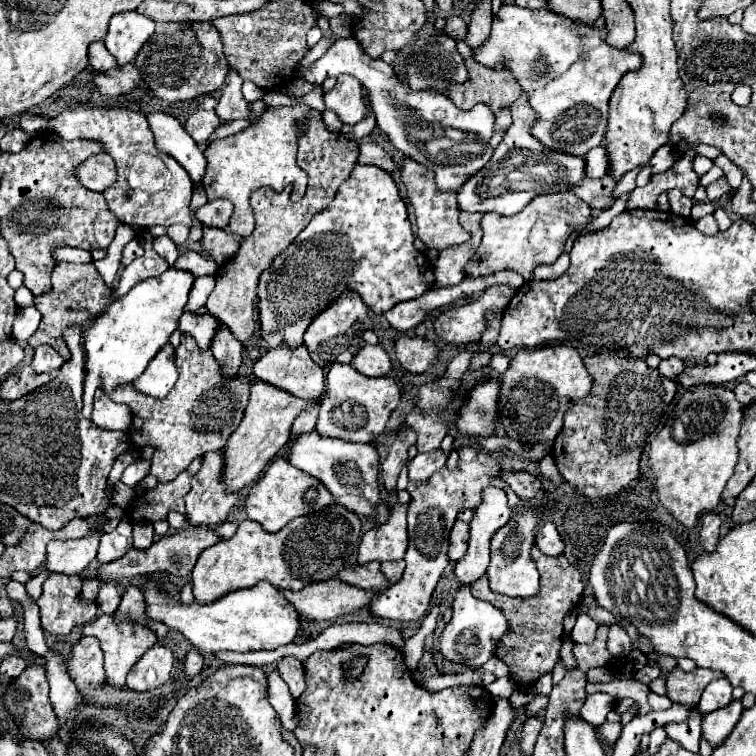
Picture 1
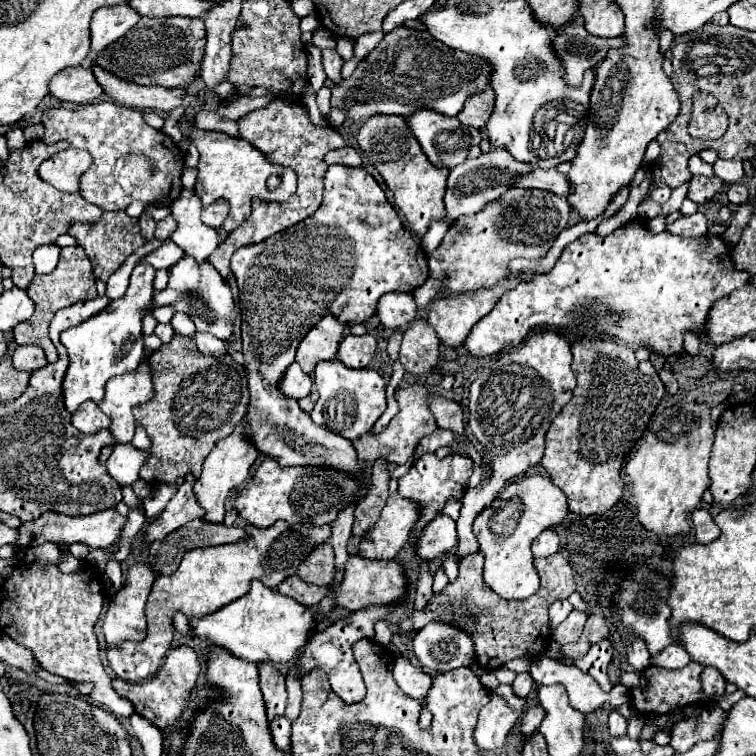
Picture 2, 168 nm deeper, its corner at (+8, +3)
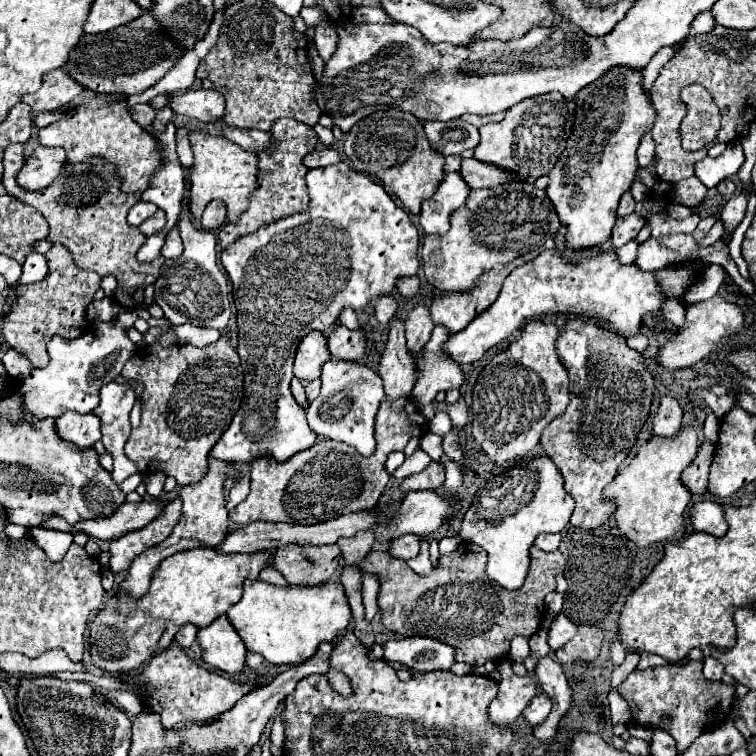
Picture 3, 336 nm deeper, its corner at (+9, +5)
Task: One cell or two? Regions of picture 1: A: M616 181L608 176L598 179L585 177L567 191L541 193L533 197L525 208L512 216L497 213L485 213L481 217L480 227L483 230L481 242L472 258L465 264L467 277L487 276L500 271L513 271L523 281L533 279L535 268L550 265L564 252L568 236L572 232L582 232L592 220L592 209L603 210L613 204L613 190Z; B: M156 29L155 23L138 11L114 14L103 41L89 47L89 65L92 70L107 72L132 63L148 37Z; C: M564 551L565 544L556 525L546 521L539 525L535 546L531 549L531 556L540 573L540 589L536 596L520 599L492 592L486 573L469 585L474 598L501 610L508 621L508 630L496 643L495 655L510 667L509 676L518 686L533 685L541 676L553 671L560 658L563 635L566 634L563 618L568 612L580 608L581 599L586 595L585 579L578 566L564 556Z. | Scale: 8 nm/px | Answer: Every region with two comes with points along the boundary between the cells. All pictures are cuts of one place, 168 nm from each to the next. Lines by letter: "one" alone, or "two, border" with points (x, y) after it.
A: two, border (567, 190), (579, 197), (591, 209)
B: two, border (103, 40), (104, 48), (119, 65)
C: two, border (535, 544), (548, 556), (562, 554)

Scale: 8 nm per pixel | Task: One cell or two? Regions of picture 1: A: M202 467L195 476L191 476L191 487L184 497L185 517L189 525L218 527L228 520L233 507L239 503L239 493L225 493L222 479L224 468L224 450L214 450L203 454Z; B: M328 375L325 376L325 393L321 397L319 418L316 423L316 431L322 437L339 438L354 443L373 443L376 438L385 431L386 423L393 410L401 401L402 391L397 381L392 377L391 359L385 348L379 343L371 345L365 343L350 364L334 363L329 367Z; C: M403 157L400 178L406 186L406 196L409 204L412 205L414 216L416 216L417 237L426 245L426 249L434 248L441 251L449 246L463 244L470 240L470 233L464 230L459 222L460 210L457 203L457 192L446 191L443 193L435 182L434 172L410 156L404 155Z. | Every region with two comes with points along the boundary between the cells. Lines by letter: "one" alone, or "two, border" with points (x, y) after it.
A: one
B: two, border (352, 363), (361, 373), (371, 377), (390, 375)
C: one

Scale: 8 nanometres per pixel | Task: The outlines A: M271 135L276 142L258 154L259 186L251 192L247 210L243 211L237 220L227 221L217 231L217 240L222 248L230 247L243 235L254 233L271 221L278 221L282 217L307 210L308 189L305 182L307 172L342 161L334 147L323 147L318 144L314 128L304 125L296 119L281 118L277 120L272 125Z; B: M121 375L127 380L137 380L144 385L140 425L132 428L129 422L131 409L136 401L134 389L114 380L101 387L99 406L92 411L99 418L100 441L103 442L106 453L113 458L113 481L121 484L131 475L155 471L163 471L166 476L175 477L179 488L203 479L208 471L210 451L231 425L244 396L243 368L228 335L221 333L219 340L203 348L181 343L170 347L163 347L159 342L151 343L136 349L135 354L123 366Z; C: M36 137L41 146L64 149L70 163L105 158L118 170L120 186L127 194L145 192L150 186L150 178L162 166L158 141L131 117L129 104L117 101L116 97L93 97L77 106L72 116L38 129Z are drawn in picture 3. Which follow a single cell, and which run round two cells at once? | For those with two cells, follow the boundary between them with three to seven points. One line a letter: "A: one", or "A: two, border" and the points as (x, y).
A: two, border (317, 143), (301, 160), (310, 169)
B: two, border (132, 428), (124, 442), (123, 452), (140, 473)
C: one

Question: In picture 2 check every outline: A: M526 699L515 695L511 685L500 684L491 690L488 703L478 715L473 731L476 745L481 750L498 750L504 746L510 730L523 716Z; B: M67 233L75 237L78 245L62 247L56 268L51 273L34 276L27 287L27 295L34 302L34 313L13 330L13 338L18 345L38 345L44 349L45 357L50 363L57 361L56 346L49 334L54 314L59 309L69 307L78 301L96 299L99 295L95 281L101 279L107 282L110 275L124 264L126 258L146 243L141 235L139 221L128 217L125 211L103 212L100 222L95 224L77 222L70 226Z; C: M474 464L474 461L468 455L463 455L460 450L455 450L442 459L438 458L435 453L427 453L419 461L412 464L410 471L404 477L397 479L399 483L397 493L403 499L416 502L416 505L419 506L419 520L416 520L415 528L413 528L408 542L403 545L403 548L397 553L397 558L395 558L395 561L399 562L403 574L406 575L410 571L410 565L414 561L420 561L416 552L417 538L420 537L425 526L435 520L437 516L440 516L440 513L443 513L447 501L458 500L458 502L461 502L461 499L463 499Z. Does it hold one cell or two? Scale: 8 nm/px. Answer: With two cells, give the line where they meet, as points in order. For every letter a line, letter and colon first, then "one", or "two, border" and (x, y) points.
A: one
B: two, border (77, 246), (85, 252), (92, 267), (92, 272), (97, 278)
C: one

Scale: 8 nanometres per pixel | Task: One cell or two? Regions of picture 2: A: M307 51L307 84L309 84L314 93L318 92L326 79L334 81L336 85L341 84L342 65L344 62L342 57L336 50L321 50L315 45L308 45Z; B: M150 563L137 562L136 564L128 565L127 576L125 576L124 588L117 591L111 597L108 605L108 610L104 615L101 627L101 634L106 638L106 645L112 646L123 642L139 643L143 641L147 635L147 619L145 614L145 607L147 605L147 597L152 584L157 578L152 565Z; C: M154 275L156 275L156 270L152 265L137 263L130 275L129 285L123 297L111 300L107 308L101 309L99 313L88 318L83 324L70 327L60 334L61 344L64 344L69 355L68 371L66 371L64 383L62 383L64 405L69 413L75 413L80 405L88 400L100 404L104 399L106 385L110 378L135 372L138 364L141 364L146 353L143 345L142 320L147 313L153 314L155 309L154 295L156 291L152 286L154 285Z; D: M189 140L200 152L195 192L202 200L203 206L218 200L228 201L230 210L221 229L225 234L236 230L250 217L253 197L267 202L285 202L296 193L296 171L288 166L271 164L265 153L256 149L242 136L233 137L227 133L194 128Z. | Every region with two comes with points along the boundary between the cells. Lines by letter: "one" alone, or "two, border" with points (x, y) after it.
A: two, border (322, 50), (322, 67), (327, 78)
B: one
C: one
D: one

